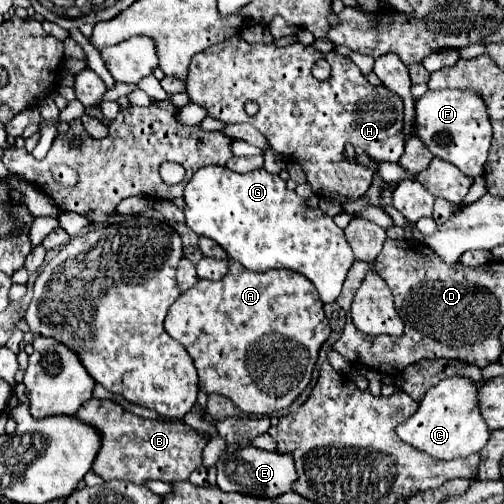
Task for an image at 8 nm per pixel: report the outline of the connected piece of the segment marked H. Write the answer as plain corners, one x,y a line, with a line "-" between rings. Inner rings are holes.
233,34
225,42
219,42
213,48
193,56
185,92
191,104
199,104
207,110
209,118
217,118
225,126
239,122
255,126
267,138
273,150
291,162
301,164
315,196
327,202
335,200
345,204
361,198
371,186
377,162
399,162
403,156
403,100
389,88
371,86
347,56
339,56
335,52
321,54
313,46
303,46
299,42
285,48
275,44
249,44
239,34
-
317,60
327,60
331,64
331,76
325,82
319,82
311,74
-
247,102
259,104
259,112
255,116
245,112

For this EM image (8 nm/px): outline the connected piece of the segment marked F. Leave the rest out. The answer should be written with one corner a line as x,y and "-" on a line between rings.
427,90
415,102
413,130
433,156
455,164
471,180
483,176
483,164
491,142
491,124
485,104
475,92

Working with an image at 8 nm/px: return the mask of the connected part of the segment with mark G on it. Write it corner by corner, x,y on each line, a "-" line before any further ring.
207,166
193,174
193,178
185,186
183,198
185,198
183,212
187,226
195,234
215,240
233,260
237,260
245,268
257,272
273,268
295,270
313,282
325,304
335,302
337,296
341,294
343,280
355,260
343,230
333,222
331,216
327,216
319,208
307,210
305,200
299,198
295,192
289,192
279,176
269,174
263,168
239,174
225,166

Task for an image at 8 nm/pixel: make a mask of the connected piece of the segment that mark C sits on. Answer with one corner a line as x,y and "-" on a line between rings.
445,378
437,386
429,388
425,398
413,416
403,420
395,428
395,434
411,444
413,448
425,452
435,460
455,460
479,452
489,440
489,428
483,422
477,406
477,386
467,378

